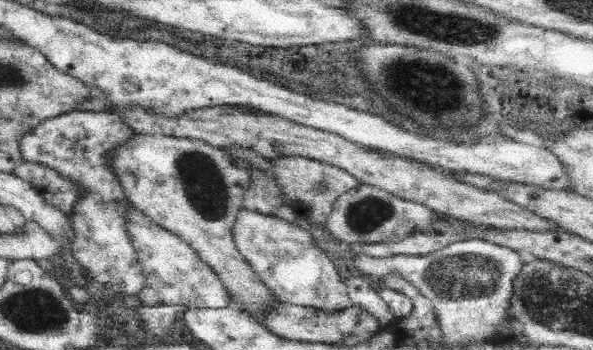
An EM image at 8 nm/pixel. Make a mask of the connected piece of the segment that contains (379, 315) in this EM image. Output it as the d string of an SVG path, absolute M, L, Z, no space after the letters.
M363 274L345 280L347 291L353 306L361 307L371 316L379 320L382 327L387 326L395 318L381 296L371 287L371 281Z

